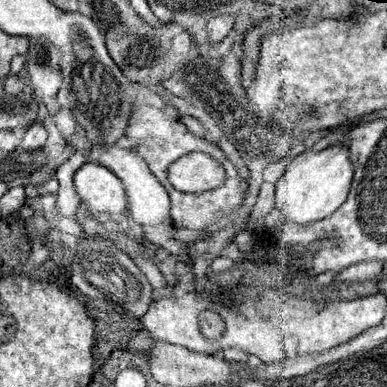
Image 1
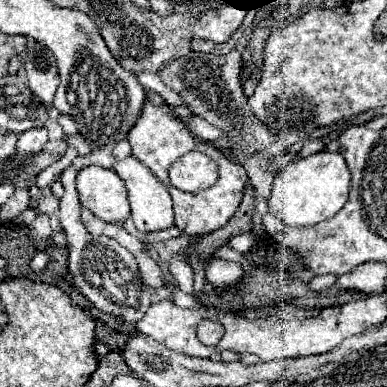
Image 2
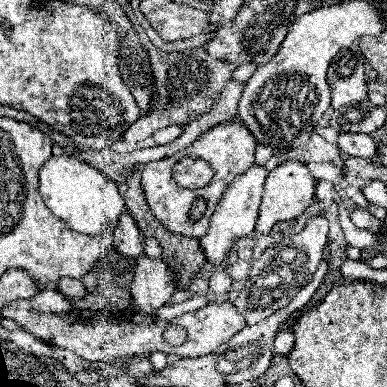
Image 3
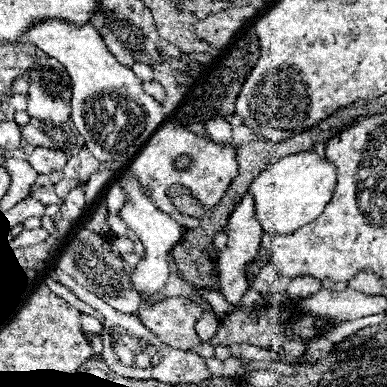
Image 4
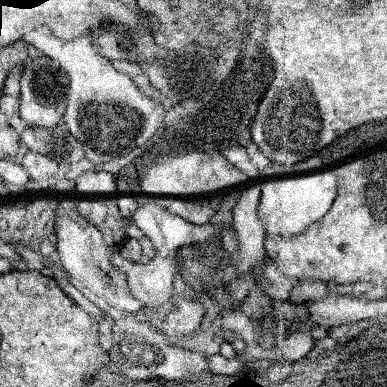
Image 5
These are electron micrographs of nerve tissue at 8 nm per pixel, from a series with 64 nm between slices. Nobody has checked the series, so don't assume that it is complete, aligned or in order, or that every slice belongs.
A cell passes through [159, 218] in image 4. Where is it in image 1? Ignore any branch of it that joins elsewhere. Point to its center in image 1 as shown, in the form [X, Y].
[149, 202]

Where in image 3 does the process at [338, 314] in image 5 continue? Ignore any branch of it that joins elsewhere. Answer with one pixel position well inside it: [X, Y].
[50, 301]

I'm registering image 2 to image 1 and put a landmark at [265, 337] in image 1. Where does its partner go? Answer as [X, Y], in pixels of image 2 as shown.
[265, 336]

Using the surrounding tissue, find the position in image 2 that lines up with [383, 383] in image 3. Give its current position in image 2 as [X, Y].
[3, 383]

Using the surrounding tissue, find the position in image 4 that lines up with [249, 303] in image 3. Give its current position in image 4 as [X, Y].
[127, 293]

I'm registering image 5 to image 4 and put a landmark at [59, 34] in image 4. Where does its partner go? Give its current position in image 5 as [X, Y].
[52, 32]

